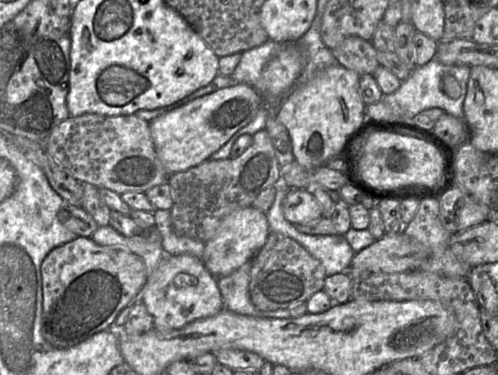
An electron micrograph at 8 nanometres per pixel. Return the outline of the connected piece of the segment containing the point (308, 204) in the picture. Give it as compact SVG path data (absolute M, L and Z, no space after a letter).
M290 189L282 202L282 211L292 224L307 224L322 217L320 205L306 189Z

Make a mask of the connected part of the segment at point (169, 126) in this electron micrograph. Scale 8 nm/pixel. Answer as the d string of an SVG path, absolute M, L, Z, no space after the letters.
M237 83L196 98L149 122L158 159L169 175L209 159L238 130L249 124L264 105L263 96L248 84Z

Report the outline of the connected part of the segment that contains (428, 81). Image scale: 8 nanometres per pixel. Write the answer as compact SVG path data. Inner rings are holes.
M433 58L425 65L415 66L410 76L401 81L399 88L392 94L384 95L381 100L390 105L403 121L411 121L418 113L431 108L439 108L446 114L464 119L463 103L466 97L470 68L467 65L445 65ZM446 76L453 76L460 85L460 96L456 99L449 97L443 90Z

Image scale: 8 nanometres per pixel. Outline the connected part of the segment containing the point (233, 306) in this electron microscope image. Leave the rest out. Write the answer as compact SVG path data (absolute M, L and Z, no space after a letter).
M247 261L230 275L217 279L223 299L223 308L246 316L264 318L292 318L289 309L260 311L249 296L251 261Z

